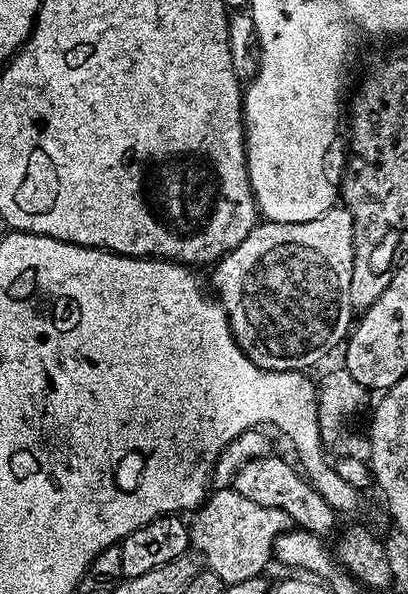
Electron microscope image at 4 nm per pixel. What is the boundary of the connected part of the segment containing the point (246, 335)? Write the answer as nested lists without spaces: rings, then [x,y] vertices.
[[[337,205],[322,213],[322,217],[314,217],[314,221],[302,221],[301,223],[270,223],[267,221],[257,222],[241,243],[234,250],[229,251],[223,259],[219,260],[211,268],[212,287],[215,298],[224,306],[224,311],[228,315],[228,324],[232,330],[232,335],[236,339],[236,344],[258,365],[267,371],[302,371],[307,372],[308,367],[315,363],[320,363],[332,350],[339,348],[347,340],[350,328],[354,323],[354,312],[350,305],[350,273],[352,272],[352,262],[354,261],[354,221],[350,217],[348,208]]]

